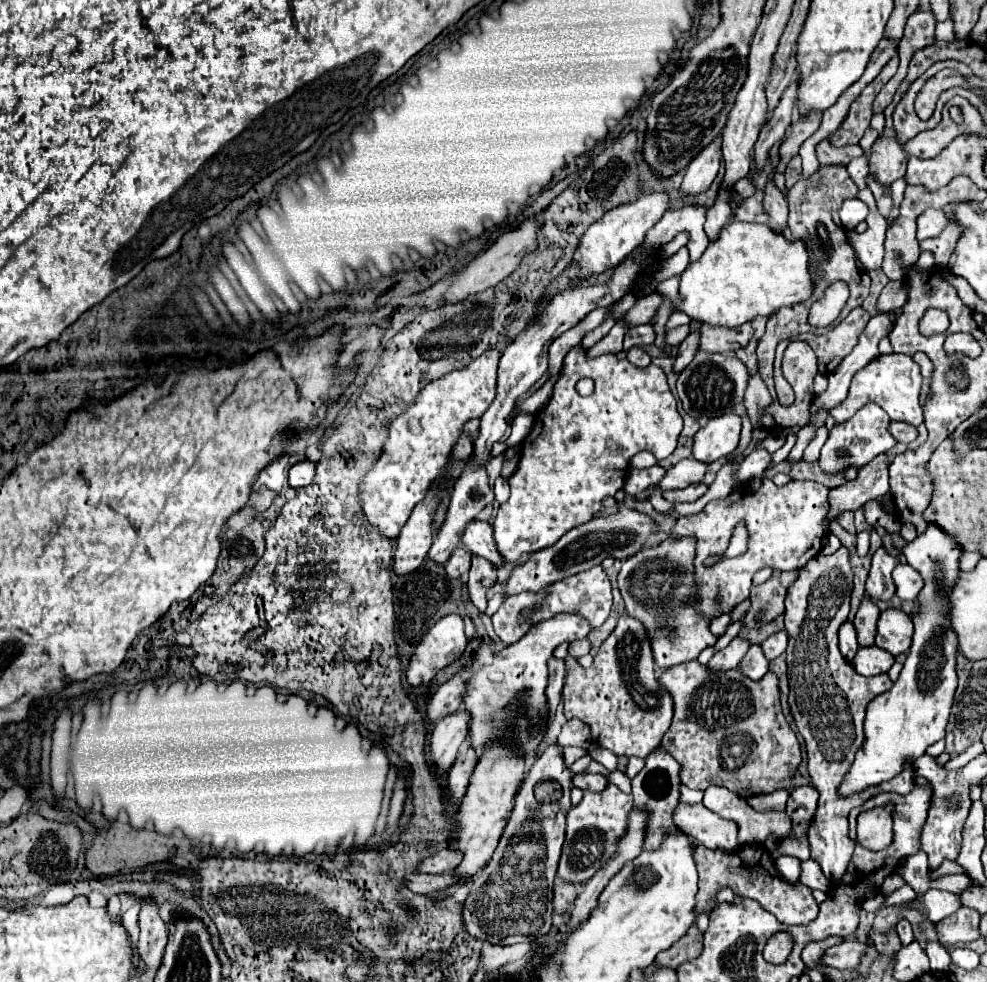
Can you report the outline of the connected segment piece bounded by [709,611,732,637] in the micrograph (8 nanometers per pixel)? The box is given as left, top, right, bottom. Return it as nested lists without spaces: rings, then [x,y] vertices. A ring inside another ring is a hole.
[[[732,611],[728,614],[723,614],[711,621],[709,628],[713,635],[715,635],[716,637],[720,637],[725,632],[730,621],[731,613]]]

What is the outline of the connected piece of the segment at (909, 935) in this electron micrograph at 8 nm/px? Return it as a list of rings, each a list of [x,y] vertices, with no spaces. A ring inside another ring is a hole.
[[[901,919],[895,929],[897,929],[897,935],[899,935],[903,945],[909,945],[913,941],[913,931],[911,931],[911,925],[909,925],[907,919]]]

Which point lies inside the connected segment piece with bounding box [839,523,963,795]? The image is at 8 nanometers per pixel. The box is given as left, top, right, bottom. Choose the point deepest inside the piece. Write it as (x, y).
(901, 723)

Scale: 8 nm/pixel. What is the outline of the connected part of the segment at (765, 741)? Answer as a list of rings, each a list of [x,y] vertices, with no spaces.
[[[697,659],[681,663],[681,667],[671,667],[657,677],[659,685],[673,699],[673,723],[665,733],[661,747],[673,755],[681,765],[681,783],[689,789],[701,789],[713,785],[727,787],[739,797],[753,797],[761,793],[771,793],[777,789],[793,787],[793,773],[801,763],[801,745],[791,731],[779,703],[779,679],[773,671],[765,673],[763,679],[753,681],[743,671],[709,671]]]

